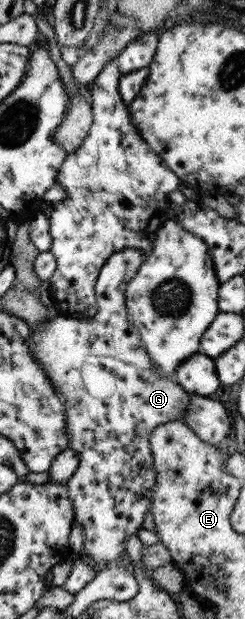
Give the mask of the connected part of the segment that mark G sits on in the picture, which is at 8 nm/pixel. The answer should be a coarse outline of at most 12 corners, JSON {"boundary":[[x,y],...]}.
{"boundary":[[143,262],[100,268],[90,321],[31,331],[64,402],[84,546],[117,564],[152,509],[150,432],[192,395],[128,320]]}

